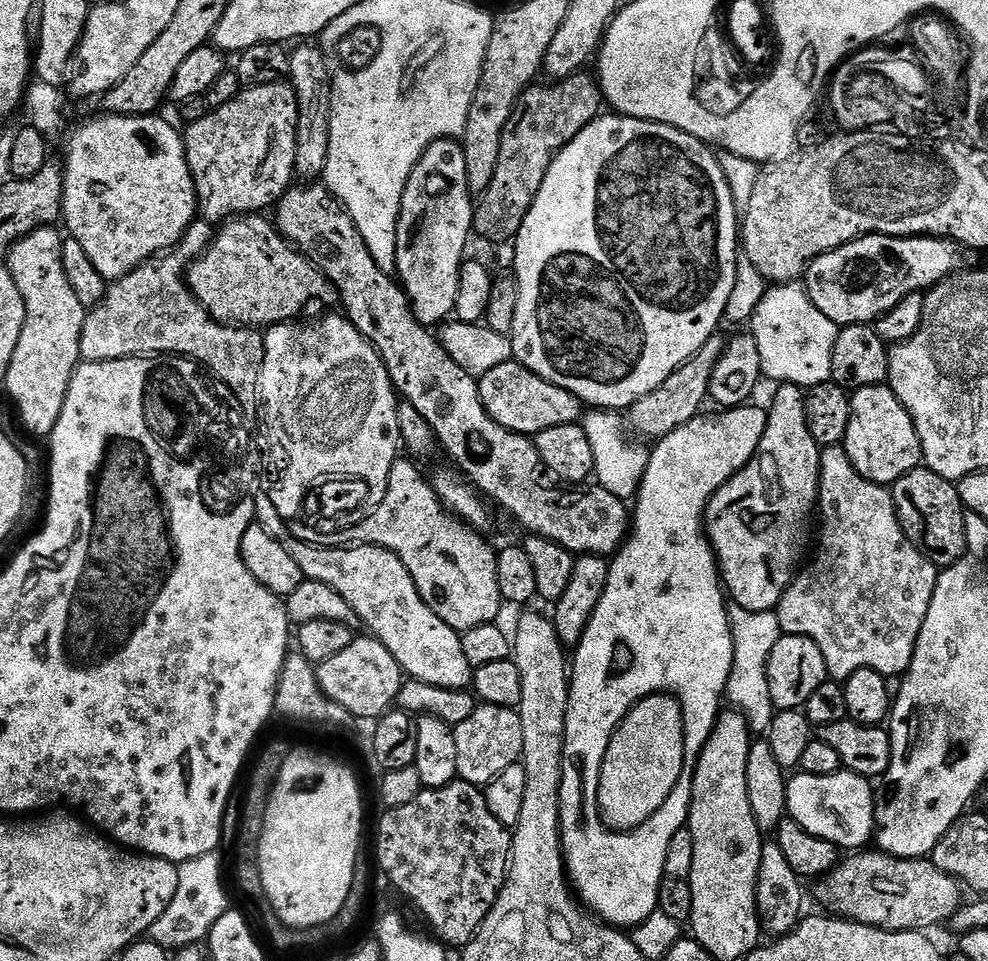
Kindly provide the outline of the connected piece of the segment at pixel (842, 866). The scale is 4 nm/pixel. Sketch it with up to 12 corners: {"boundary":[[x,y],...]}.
{"boundary":[[860,850],[817,879],[825,913],[887,932],[951,921],[931,859]]}

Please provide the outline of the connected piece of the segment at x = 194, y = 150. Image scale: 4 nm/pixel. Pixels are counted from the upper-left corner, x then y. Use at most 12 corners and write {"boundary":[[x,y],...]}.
{"boundary":[[245,87],[189,123],[209,222],[271,209],[294,182],[298,98]]}

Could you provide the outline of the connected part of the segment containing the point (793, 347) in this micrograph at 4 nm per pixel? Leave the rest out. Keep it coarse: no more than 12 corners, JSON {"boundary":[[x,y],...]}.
{"boundary":[[739,265],[725,319],[762,373],[805,390],[832,378],[840,328],[800,282]]}

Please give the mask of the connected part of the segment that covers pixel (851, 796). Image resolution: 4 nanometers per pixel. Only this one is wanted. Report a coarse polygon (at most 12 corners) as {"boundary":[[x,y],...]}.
{"boundary":[[869,777],[788,780],[787,815],[841,850],[873,839]]}

